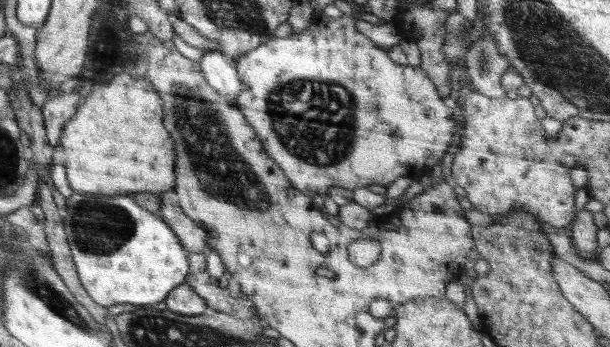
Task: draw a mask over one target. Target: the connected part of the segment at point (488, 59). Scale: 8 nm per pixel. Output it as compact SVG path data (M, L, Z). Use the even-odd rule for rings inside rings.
M485 30L484 36L473 42L466 51L466 78L474 90L490 98L504 98L510 93L501 85L501 76L510 70L510 63L498 53L491 32Z

